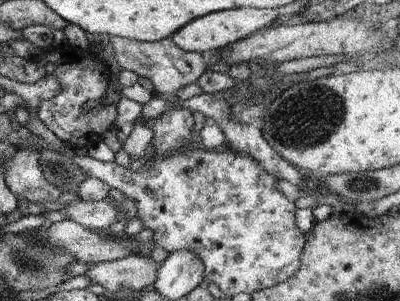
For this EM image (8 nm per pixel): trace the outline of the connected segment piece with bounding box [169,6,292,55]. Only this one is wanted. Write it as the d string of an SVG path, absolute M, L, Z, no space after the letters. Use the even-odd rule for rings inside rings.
M290 6L267 9L241 7L211 12L190 20L169 37L181 50L203 55L205 52L219 50L231 42L237 42L257 30L271 27L279 16L289 13L291 9Z

